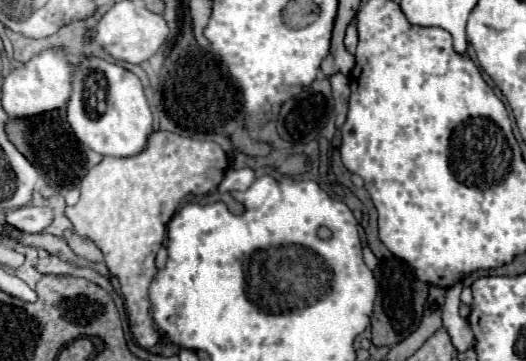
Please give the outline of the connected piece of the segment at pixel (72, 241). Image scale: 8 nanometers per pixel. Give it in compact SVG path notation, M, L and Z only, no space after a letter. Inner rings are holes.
M65 231L65 241L67 241L67 245L71 247L71 251L73 251L77 257L83 257L83 259L87 259L87 261L91 261L91 263L101 261L101 251L97 251L97 247L95 247L93 243L81 239L79 235L75 235L75 233L71 233L71 231Z

